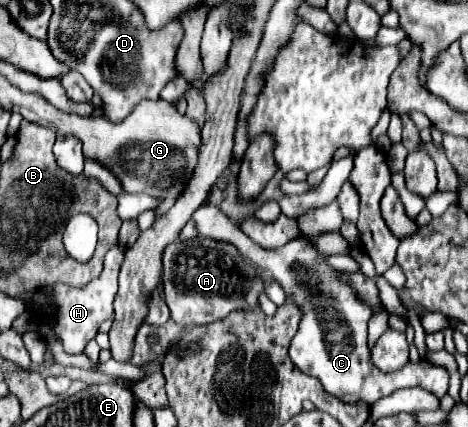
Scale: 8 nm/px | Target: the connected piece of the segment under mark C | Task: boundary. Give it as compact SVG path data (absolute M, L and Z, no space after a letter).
M202 205L192 219L198 223L200 235L218 237L220 241L238 245L238 251L256 267L266 269L272 277L282 277L282 287L294 295L294 301L304 313L298 331L290 341L288 357L302 373L316 377L326 393L346 403L362 399L370 405L404 387L422 387L436 397L444 397L448 393L448 371L444 367L420 361L408 363L402 371L396 371L396 375L382 375L382 371L374 367L366 343L370 307L340 279L338 272L324 263L324 255L316 253L316 249L302 235L284 247L266 251L242 235L242 231L234 227L232 221L214 205Z

